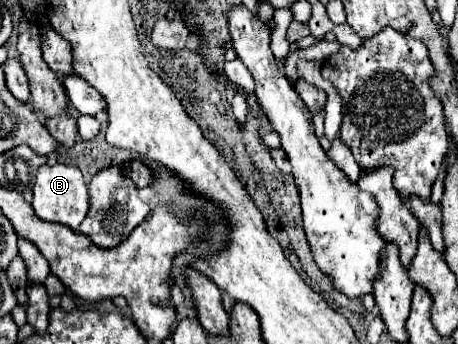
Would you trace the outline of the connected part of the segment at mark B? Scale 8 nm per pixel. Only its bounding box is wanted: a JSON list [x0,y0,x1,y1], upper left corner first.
[31,163,89,231]

